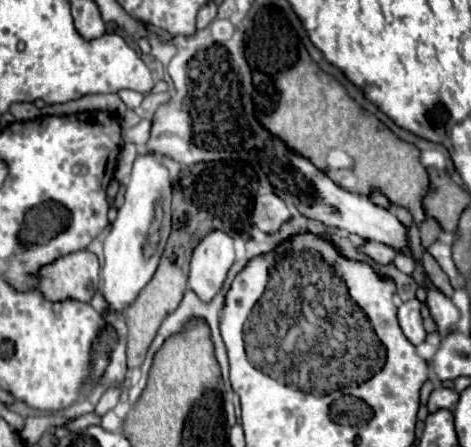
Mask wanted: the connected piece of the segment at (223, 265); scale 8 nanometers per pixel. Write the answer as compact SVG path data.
M211 232L205 236L193 252L189 290L193 290L199 300L211 302L223 288L229 268L235 262L233 240L223 232Z

